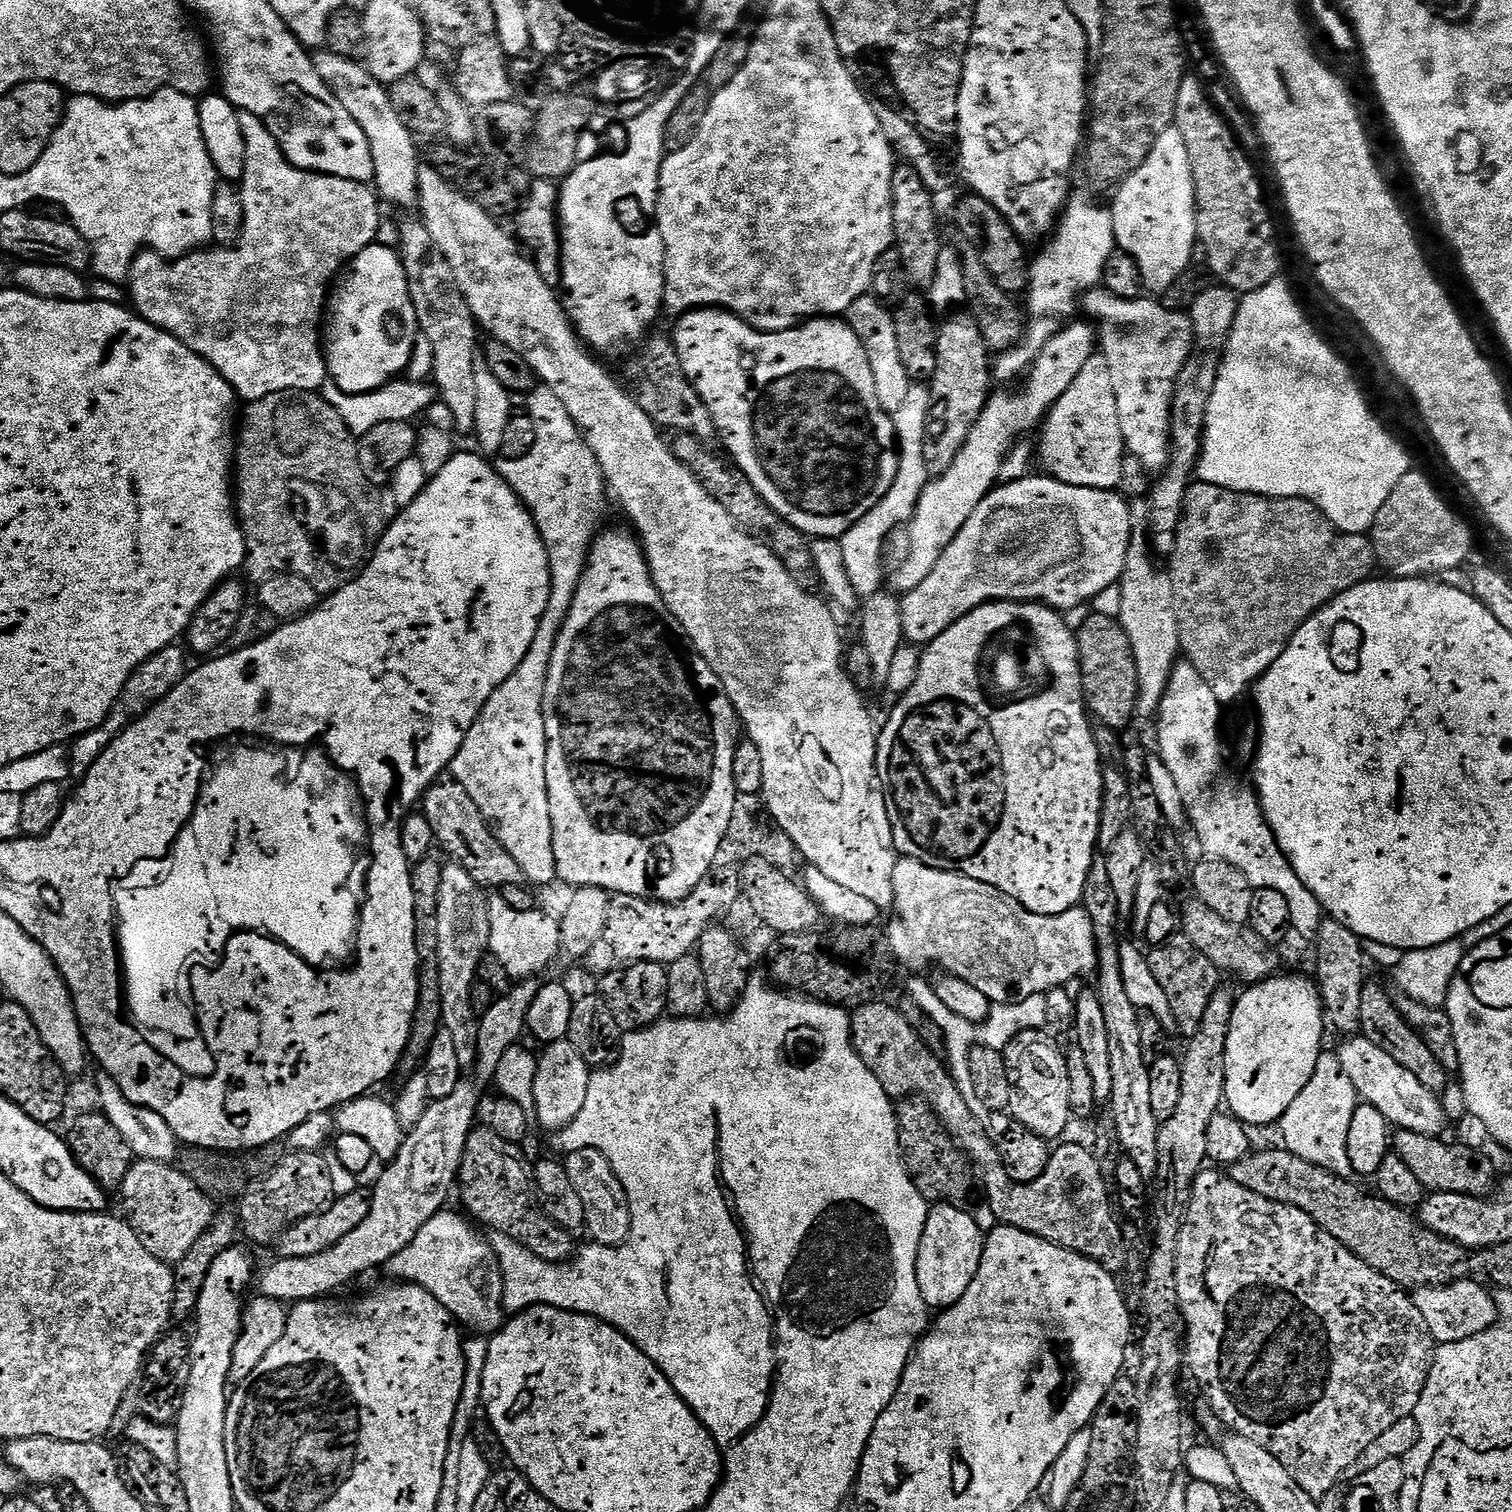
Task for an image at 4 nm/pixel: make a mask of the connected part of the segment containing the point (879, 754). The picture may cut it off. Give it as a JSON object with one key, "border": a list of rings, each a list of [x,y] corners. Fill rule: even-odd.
{"border":[[[994,600],[991,604],[978,606],[970,614],[954,622],[920,652],[918,678],[897,699],[900,701],[893,706],[888,721],[879,729],[876,742],[876,771],[882,777],[882,784],[883,780],[885,784],[884,792],[882,788],[882,808],[890,829],[891,847],[901,857],[920,860],[932,868],[960,872],[978,882],[986,882],[1000,892],[1005,892],[1026,910],[1043,916],[1057,916],[1083,901],[1084,887],[1094,863],[1092,851],[1096,852],[1098,848],[1099,820],[1103,808],[1104,768],[1100,764],[1100,748],[1096,745],[1096,736],[1092,733],[1093,721],[1086,711],[1076,632],[1068,629],[1067,622],[1060,616],[1063,615],[1057,609],[1036,602]],[[1016,625],[1019,638],[1012,635],[1012,626]],[[980,672],[992,672],[992,684],[1001,688],[1000,696],[991,700],[984,693]]]}

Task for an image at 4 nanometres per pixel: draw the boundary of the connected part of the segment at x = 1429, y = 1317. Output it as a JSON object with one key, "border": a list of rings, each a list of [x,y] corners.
{"border":[[[1454,1280],[1439,1286],[1417,1288],[1411,1293],[1411,1297],[1418,1314],[1426,1318],[1426,1326],[1437,1345],[1474,1338],[1474,1334],[1485,1332],[1496,1320],[1493,1293],[1483,1283],[1475,1280]]]}

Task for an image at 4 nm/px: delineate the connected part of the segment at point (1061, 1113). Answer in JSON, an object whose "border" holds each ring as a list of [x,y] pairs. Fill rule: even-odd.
{"border":[[[1043,1031],[1022,1032],[1002,1051],[1008,1083],[1012,1085],[1016,1116],[1024,1128],[1047,1142],[1063,1137],[1068,1121],[1073,1119],[1072,1088],[1064,1056],[1052,1044],[1044,1041]]]}

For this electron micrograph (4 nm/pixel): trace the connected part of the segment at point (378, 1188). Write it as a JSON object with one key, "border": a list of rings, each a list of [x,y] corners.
{"border":[[[468,1078],[461,1079],[459,1086],[454,1090],[454,1094],[446,1094],[446,1098],[441,1100],[432,1100],[431,1103],[427,1105],[424,1113],[418,1118],[415,1125],[407,1129],[402,1146],[398,1150],[398,1154],[393,1160],[387,1161],[384,1173],[376,1180],[376,1185],[370,1188],[370,1199],[368,1201],[368,1207],[365,1211],[364,1217],[358,1221],[341,1240],[336,1241],[335,1244],[330,1245],[328,1248],[323,1248],[320,1252],[315,1252],[310,1258],[276,1258],[273,1259],[273,1264],[265,1270],[264,1273],[259,1273],[258,1284],[260,1280],[260,1288],[258,1288],[259,1295],[265,1296],[266,1298],[272,1298],[279,1300],[281,1302],[299,1302],[301,1300],[318,1300],[321,1298],[328,1298],[333,1295],[332,1292],[335,1288],[340,1288],[343,1284],[348,1284],[351,1282],[355,1276],[360,1275],[362,1272],[366,1271],[367,1268],[374,1268],[378,1264],[380,1266],[385,1265],[387,1261],[396,1256],[399,1252],[403,1250],[406,1246],[410,1246],[410,1242],[414,1242],[414,1234],[418,1234],[418,1230],[422,1230],[422,1226],[426,1226],[426,1222],[430,1222],[430,1218],[434,1218],[439,1212],[445,1211],[446,1205],[444,1204],[448,1200],[448,1195],[453,1195],[454,1185],[457,1183],[458,1177],[460,1175],[460,1163],[464,1157],[464,1151],[466,1150],[466,1142],[468,1141],[468,1136],[472,1133],[474,1125],[478,1120],[478,1113],[480,1110],[480,1101],[482,1099],[482,1091],[476,1084],[471,1084]]]}

